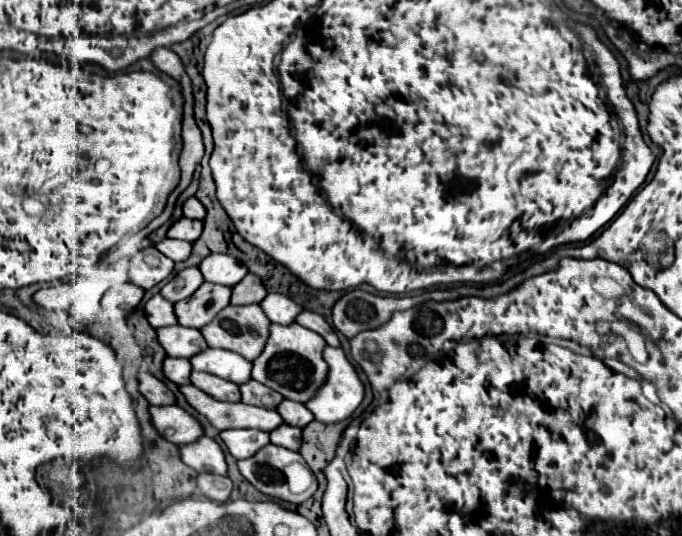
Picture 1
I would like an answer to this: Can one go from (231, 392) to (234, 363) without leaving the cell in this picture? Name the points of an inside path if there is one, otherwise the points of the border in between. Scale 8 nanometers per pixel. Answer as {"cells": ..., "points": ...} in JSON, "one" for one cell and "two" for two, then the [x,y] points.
{"cells":"two","points":[[193,371],[215,374],[216,376],[220,376],[220,378],[225,378],[226,380],[229,380],[230,382],[235,382],[239,385]]}

